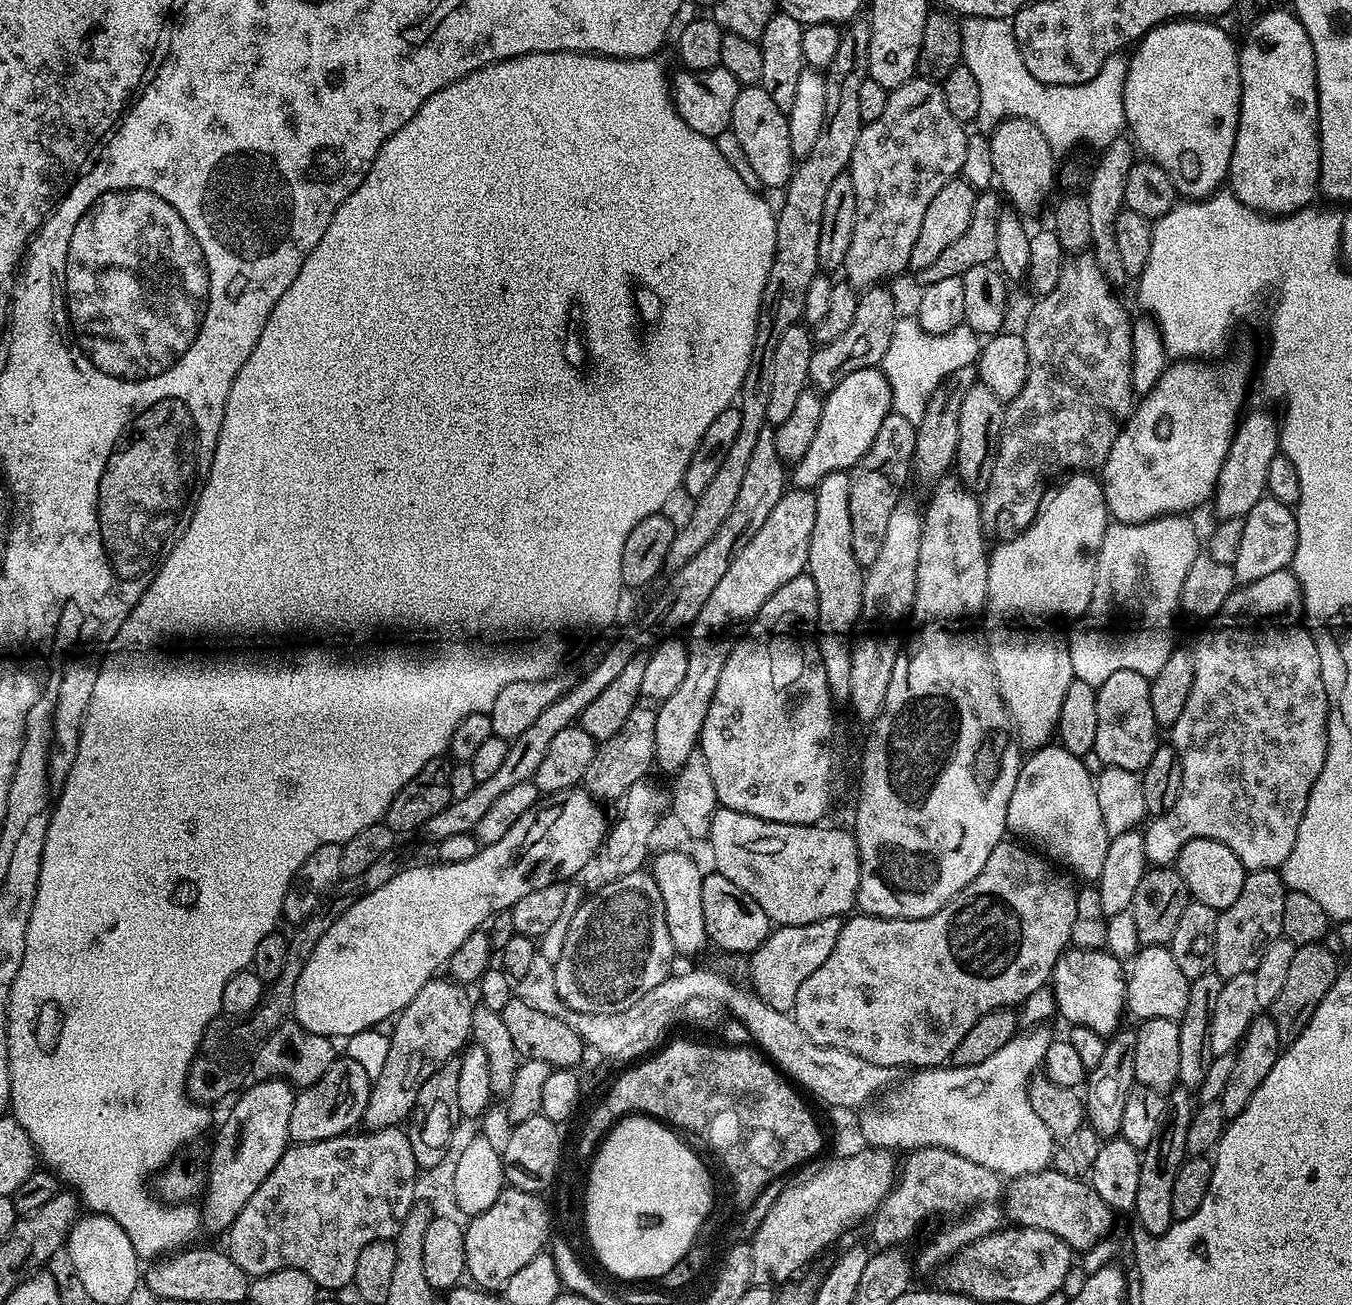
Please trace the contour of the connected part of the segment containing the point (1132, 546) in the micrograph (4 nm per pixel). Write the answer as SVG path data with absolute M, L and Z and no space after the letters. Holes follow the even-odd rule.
M1163 514L1152 520L1145 520L1141 524L1122 524L1119 522L1109 523L1108 529L1104 531L1104 537L1100 543L1100 548L1096 552L1096 581L1094 582L1094 592L1088 603L1088 608L1084 616L1077 619L1077 624L1072 632L1071 638L1068 638L1068 653L1071 656L1071 668L1073 677L1082 680L1092 687L1099 687L1106 678L1122 669L1132 669L1136 673L1142 674L1149 680L1158 672L1162 664L1166 662L1174 650L1174 644L1169 639L1169 634L1164 631L1168 626L1168 619L1180 608L1180 591L1182 582L1186 582L1186 570L1190 570L1190 562L1194 555L1192 549L1192 524L1188 521L1189 517L1184 514ZM1120 623L1129 624L1130 631L1120 630Z

